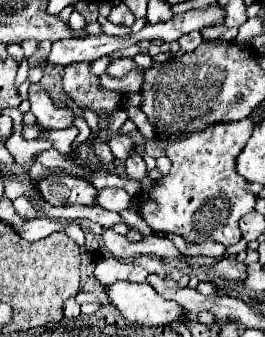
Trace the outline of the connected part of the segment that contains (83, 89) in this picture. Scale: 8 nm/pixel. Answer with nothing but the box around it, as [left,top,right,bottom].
[63,62,123,114]

